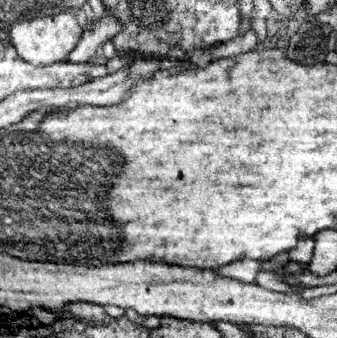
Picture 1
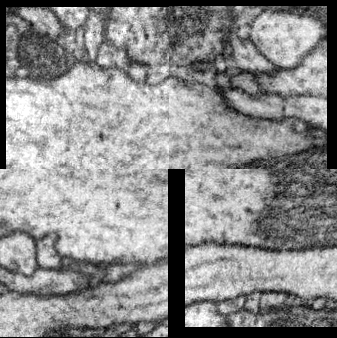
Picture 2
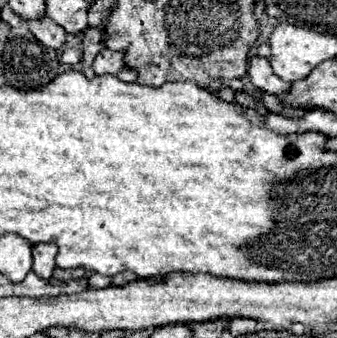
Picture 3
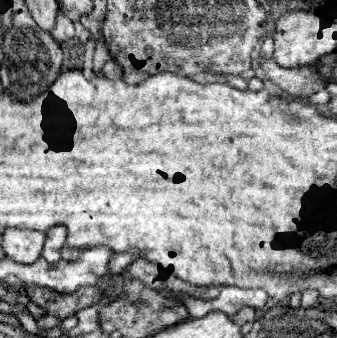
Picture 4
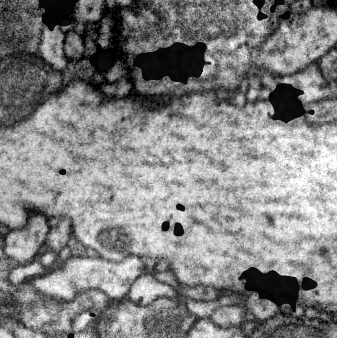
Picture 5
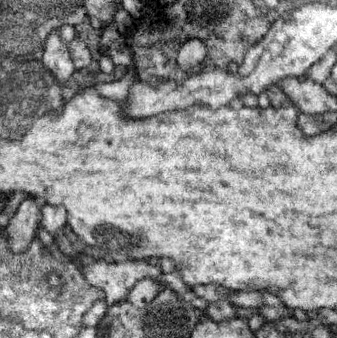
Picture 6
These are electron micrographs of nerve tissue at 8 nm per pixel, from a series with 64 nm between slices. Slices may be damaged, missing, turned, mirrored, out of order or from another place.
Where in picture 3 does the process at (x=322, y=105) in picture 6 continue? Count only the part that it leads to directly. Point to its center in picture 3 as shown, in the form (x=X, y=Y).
(x=260, y=75)

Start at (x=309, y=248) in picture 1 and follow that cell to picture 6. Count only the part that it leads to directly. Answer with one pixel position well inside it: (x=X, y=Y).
(x=53, y=219)

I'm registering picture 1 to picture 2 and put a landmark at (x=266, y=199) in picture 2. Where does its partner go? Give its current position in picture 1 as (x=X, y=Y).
(x=100, y=214)

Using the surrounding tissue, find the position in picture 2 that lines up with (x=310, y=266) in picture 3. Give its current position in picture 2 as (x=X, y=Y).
(x=334, y=233)

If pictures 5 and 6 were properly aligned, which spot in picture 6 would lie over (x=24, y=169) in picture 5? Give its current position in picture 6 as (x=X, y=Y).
(x=23, y=167)

